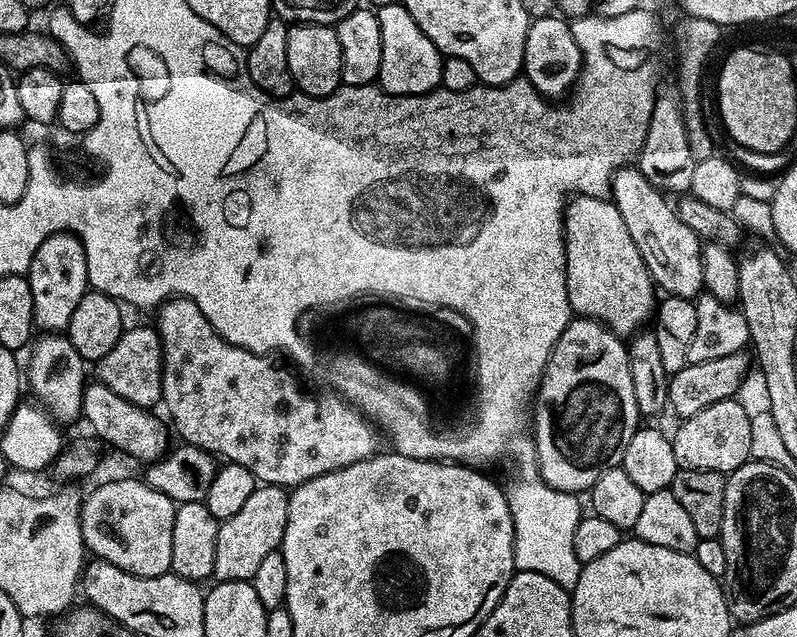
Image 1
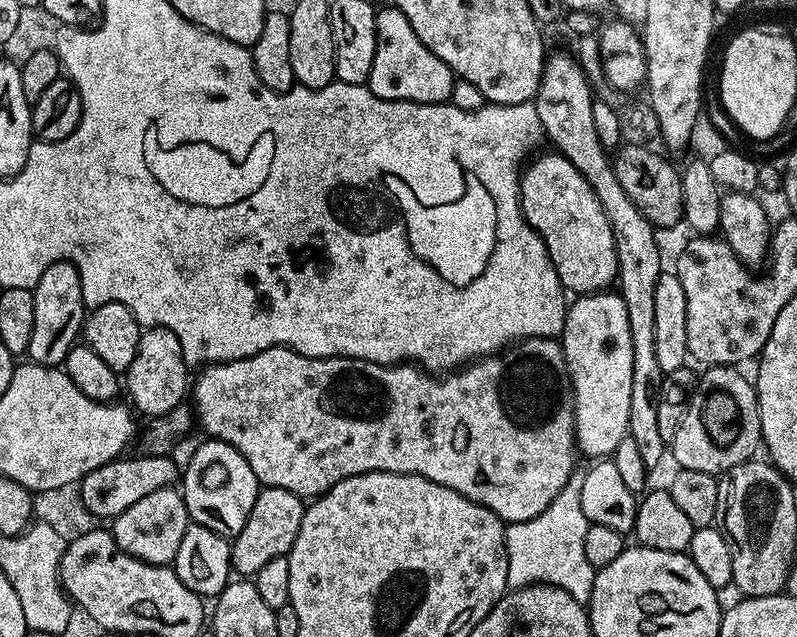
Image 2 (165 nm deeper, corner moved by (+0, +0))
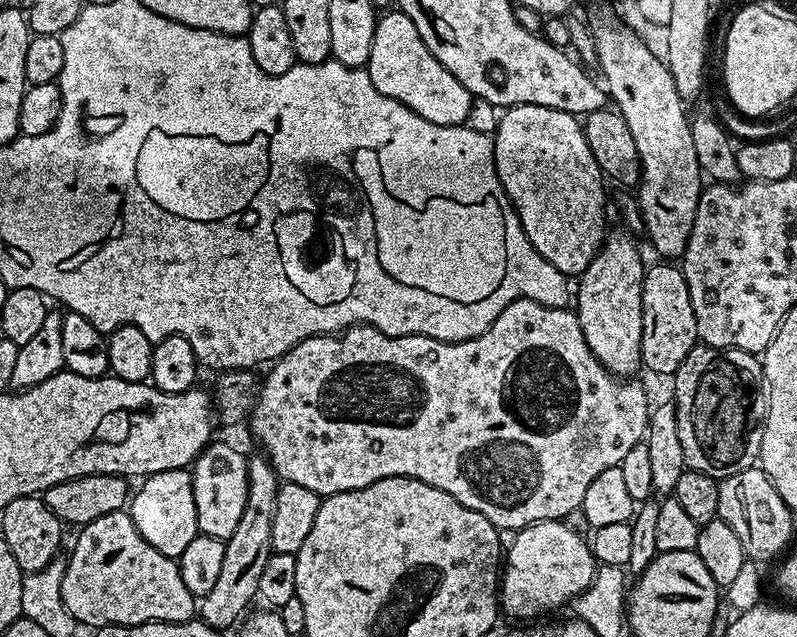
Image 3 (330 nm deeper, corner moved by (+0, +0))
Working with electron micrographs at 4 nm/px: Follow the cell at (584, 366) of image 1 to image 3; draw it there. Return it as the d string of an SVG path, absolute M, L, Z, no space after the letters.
M609 231L604 237L604 242L598 255L593 258L590 262L590 266L586 266L586 270L581 272L578 277L578 283L580 285L575 285L574 288L574 311L577 318L580 320L580 325L582 326L582 334L586 338L586 346L590 346L590 350L598 358L598 362L602 362L602 366L606 371L612 373L613 376L618 376L621 378L632 378L637 374L636 371L641 371L642 361L640 358L640 347L642 346L642 286L644 285L644 274L646 271L646 263L640 257L640 252L636 249L636 244L627 236L629 233L624 232L612 232Z

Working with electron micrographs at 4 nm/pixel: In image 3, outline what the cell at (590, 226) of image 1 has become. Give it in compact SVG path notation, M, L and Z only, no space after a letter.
M519 104L518 106L507 109L507 111L499 117L499 124L495 130L494 139L496 142L496 149L494 150L496 173L502 182L505 194L508 195L508 200L512 204L513 210L518 214L520 225L526 234L526 238L530 238L534 250L538 250L538 254L542 254L542 258L546 258L546 262L553 264L563 276L569 278L579 277L580 273L586 270L586 266L590 266L590 262L600 252L606 235L606 227L604 228L604 184L606 185L606 177L604 173L600 171L594 154L590 154L590 146L584 137L581 121L573 116L571 112L550 110L550 106Z

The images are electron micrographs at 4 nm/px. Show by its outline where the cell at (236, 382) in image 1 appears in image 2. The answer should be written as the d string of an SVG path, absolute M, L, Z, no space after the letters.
M535 336L529 340L519 341L501 351L499 354L493 354L483 357L475 362L469 363L467 366L461 367L459 370L453 371L451 374L436 375L429 374L423 368L411 363L402 364L375 364L369 360L351 360L345 356L304 356L301 352L295 352L293 348L267 348L253 356L247 356L241 360L227 360L224 364L209 364L199 369L200 377L195 377L194 383L190 388L190 404L194 409L195 419L202 427L208 431L207 435L214 440L221 440L230 446L234 446L234 450L241 452L246 458L246 462L250 462L250 466L254 470L254 474L260 479L261 485L269 488L281 488L282 490L290 490L296 496L301 498L315 498L324 495L329 488L333 488L338 482L342 482L351 476L358 474L366 474L367 472L401 472L402 474L410 474L412 476L421 476L430 482L438 482L438 486L446 486L450 490L454 490L458 494L462 494L468 500L472 500L476 504L486 506L500 517L501 520L508 524L517 524L518 522L526 522L530 518L538 518L538 514L542 514L542 510L546 510L546 506L550 506L550 502L554 502L554 498L558 498L561 490L569 487L572 476L572 467L576 464L576 456L578 457L578 449L576 447L576 411L572 405L572 379L568 376L568 367L566 366L566 358L564 357L564 345L559 339L550 336Z

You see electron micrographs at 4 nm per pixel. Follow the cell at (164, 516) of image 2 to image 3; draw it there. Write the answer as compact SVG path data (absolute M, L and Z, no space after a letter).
M188 468L166 470L147 477L130 500L130 515L138 534L163 556L179 558L198 534L192 474Z

